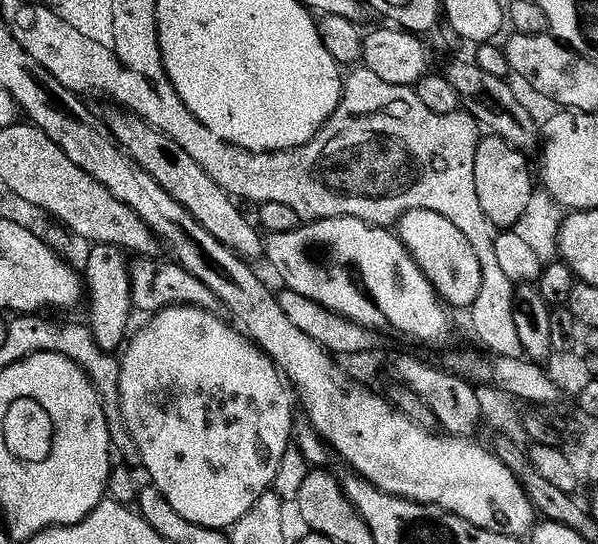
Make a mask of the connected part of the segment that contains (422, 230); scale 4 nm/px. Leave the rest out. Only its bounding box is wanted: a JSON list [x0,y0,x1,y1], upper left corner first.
[396,208,480,308]

